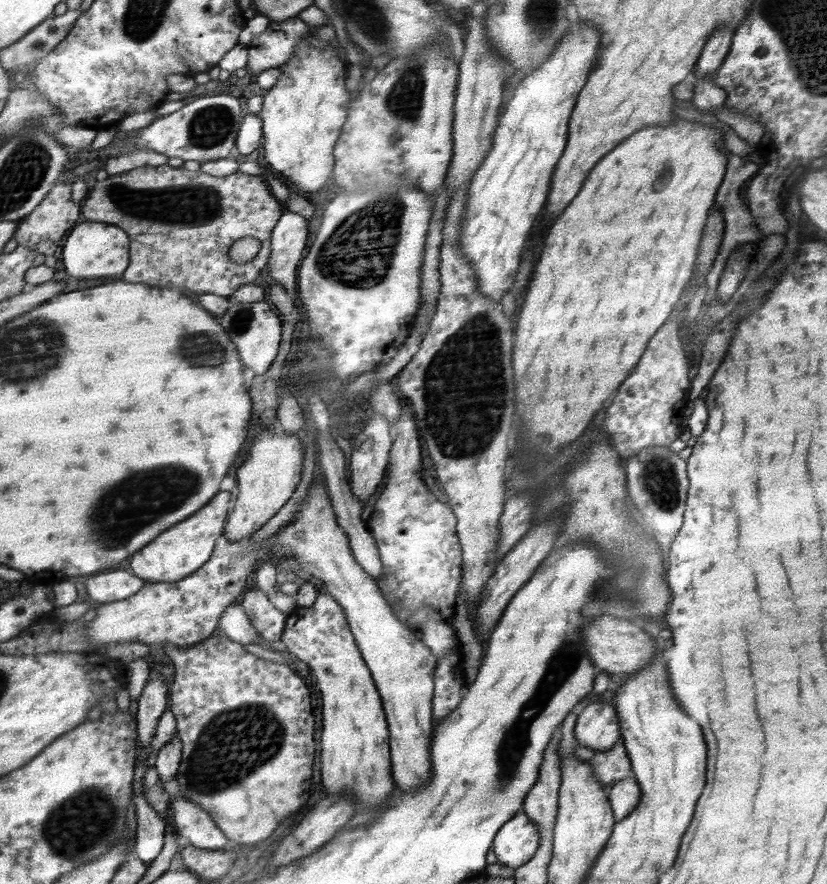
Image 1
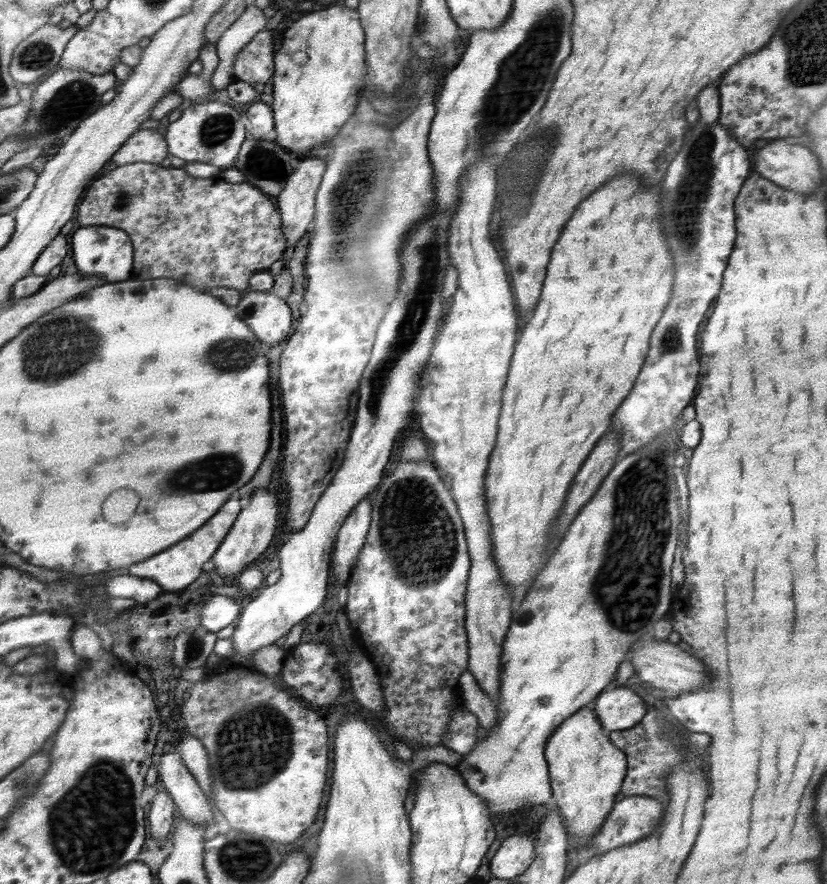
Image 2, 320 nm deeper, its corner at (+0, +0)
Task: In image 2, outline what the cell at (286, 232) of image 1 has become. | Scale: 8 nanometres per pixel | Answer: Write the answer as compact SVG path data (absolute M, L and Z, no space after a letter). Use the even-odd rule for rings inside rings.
M302 157L277 196L289 247L294 247L304 236L308 224L315 221L314 196L318 196L316 190L319 190L318 184L324 170L327 170L324 158Z

